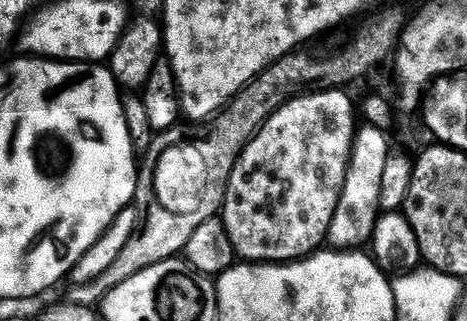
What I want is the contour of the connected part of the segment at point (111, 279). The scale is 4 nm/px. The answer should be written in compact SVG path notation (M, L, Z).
M139 184L136 189L134 198L135 204L140 205L144 209L148 209L148 217L146 223L131 236L127 241L124 249L120 251L120 255L116 257L116 261L110 264L102 274L98 275L94 280L88 283L80 283L71 286L70 297L71 304L76 305L91 305L99 304L105 294L109 293L120 282L125 282L126 279L138 271L144 270L154 263L168 261L169 258L177 256L182 250L187 248L189 239L202 221L210 218L208 209L204 209L204 205L199 205L197 211L192 216L180 216L164 209L158 202L151 184Z

